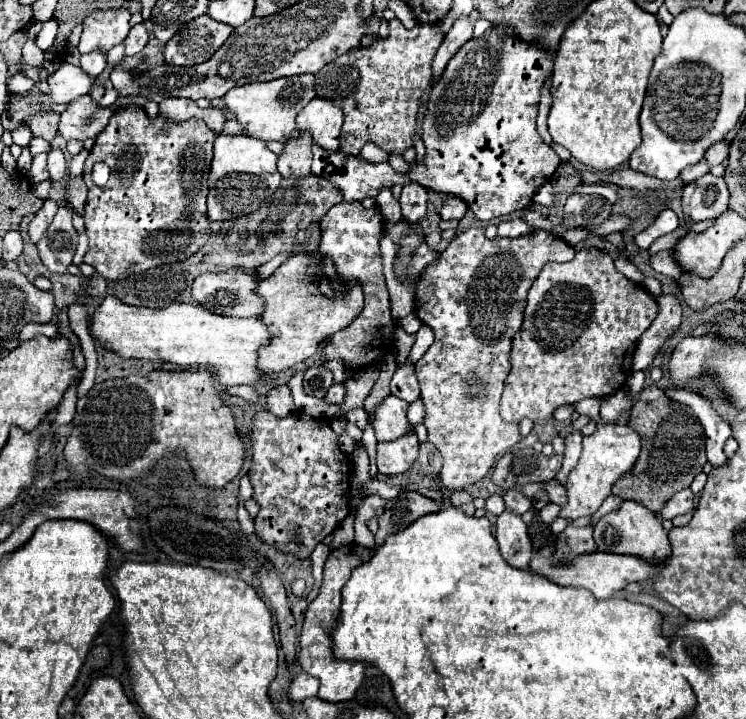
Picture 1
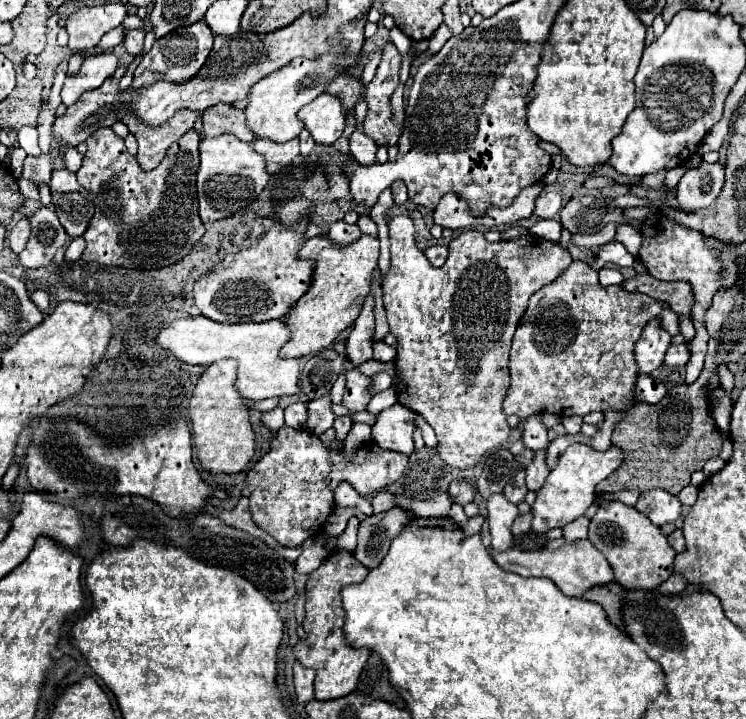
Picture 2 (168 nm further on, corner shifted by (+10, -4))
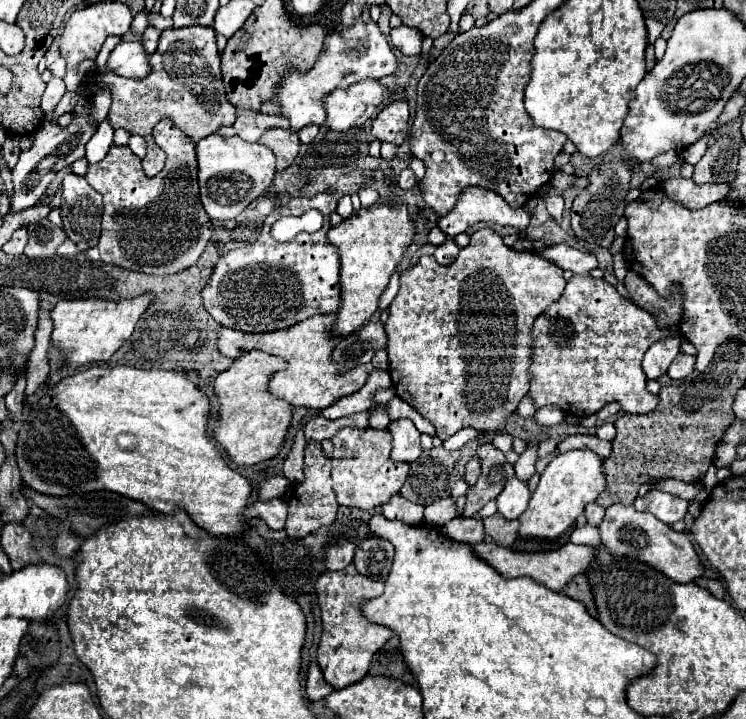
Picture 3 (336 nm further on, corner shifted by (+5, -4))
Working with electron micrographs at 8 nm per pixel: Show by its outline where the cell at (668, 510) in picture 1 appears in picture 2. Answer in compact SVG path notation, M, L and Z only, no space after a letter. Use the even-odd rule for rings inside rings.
M648 490L646 494L644 492L640 494L636 510L648 516L654 526L662 526L666 522L676 522L680 518L682 504L678 496L672 496L664 490Z

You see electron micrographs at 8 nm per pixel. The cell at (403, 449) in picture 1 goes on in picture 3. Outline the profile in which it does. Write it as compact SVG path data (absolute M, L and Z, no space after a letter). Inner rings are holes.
M343 428L333 440L333 490L341 506L357 506L363 510L371 510L375 506L385 504L393 494L401 490L407 480L409 464L401 464L391 460L391 438L385 430L373 428Z

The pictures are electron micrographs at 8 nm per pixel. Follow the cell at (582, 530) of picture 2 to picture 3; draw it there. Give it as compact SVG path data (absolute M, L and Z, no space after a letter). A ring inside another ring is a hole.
M591 502L587 508L585 508L585 518L587 518L587 524L591 526L599 526L599 522L603 520L603 514L605 514L605 508L601 508L599 504Z

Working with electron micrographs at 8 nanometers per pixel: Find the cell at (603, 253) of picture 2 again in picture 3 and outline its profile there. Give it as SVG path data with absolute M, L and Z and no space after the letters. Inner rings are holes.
M553 244L539 252L549 262L561 266L563 270L571 270L575 274L589 274L599 266L597 258L591 252L581 252L577 248L571 248L567 244Z

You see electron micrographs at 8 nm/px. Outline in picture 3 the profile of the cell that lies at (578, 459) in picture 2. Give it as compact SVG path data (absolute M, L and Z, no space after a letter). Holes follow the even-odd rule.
M571 450L565 454L557 454L541 474L539 486L533 492L527 510L519 516L521 528L519 536L533 536L533 538L557 538L565 530L569 530L575 520L583 514L589 502L605 488L605 472L603 472L603 458L591 450Z

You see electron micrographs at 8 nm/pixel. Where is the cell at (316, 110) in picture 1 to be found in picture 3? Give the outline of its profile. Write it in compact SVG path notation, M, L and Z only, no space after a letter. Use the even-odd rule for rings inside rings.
M361 80L347 90L333 90L329 96L323 96L323 108L327 112L325 126L333 132L359 128L377 108L395 98L405 98L405 92L387 92L379 80Z

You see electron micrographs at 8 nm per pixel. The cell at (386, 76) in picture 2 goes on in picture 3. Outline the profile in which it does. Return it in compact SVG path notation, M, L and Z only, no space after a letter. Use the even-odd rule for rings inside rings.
M391 100L379 110L371 132L381 142L403 144L409 132L409 106L407 100Z

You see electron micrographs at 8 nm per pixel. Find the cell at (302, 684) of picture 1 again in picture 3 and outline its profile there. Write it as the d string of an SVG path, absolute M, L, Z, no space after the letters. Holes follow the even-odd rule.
M311 662L309 668L307 668L307 682L305 682L305 694L307 694L307 698L309 700L323 700L331 692L333 692L333 688L325 684L321 668L315 662Z

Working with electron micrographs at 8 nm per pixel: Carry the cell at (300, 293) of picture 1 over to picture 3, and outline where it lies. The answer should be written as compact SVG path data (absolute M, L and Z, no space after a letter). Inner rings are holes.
M389 204L361 208L359 214L353 214L349 220L327 232L327 240L339 248L341 260L341 308L335 312L335 324L331 328L333 338L349 336L375 318L379 296L401 260L403 250L413 242L413 234L415 228L409 220L407 208Z

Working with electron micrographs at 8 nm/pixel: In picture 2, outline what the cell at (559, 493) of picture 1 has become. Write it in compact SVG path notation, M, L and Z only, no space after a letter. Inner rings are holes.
M536 450L534 458L532 458L532 464L526 468L528 490L536 492L544 484L548 472L550 472L550 468L546 466L546 450Z

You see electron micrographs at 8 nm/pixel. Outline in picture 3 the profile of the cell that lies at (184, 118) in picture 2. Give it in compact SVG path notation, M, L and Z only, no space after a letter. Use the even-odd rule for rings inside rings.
M207 26L171 28L159 38L157 52L149 54L151 74L145 80L129 80L105 72L105 62L112 50L121 42L120 36L109 36L97 56L97 74L87 80L95 90L107 86L113 94L113 104L109 110L109 120L113 128L125 128L129 134L139 134L147 138L147 156L143 158L143 170L147 176L155 176L163 170L165 152L155 146L151 138L153 126L169 118L183 134L191 136L195 142L213 134L219 126L231 126L235 122L235 106L229 104L225 96L225 86L221 78L221 60L217 52L215 30Z

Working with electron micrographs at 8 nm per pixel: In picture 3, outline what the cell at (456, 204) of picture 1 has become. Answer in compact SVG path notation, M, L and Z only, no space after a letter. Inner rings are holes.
M473 186L465 188L461 196L457 198L457 204L453 206L453 212L439 218L437 226L447 236L457 236L461 232L467 232L477 222L491 222L499 226L515 226L519 230L525 230L529 226L531 216L527 214L525 206L513 208L501 200L493 190Z

